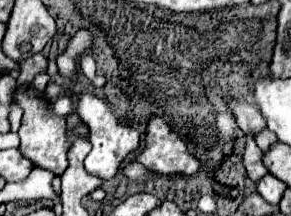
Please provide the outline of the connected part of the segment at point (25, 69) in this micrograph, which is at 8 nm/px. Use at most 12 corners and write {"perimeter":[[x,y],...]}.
{"perimeter":[[42,53],[20,63],[17,87],[28,86],[46,73],[48,59]]}

